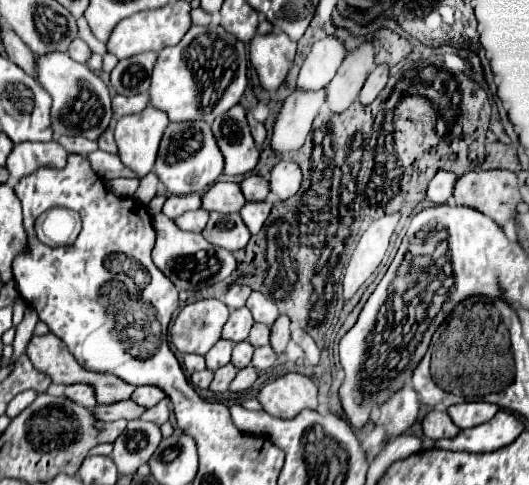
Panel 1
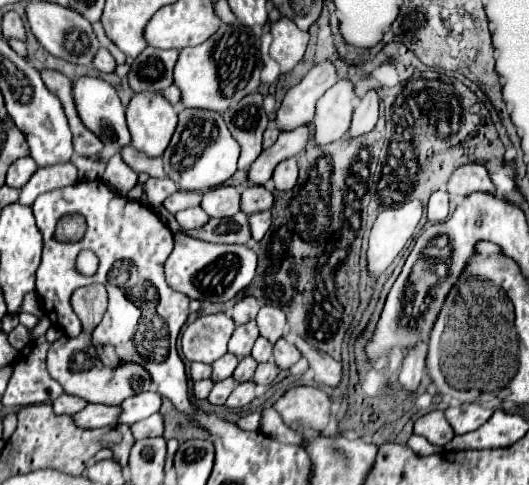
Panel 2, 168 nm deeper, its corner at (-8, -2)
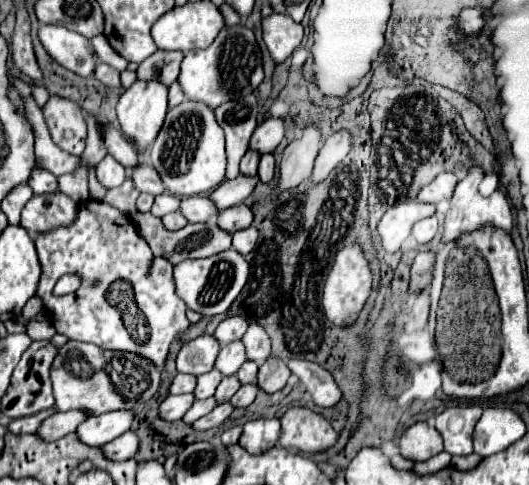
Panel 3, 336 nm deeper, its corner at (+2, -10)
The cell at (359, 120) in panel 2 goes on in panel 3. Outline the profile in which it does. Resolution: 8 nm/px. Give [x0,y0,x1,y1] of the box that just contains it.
[313,130,353,182]

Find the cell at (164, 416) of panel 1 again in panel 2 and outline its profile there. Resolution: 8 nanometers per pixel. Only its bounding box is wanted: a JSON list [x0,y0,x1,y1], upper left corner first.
[131,414,163,440]

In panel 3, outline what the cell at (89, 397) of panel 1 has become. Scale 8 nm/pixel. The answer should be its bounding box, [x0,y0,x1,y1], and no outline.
[9,408,57,434]

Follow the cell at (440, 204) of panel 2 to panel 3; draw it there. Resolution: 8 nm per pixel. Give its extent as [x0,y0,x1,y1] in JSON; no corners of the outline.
[413,216,437,244]

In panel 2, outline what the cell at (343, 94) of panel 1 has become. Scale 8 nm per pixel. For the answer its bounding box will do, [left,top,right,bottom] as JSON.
[313,80,353,146]

